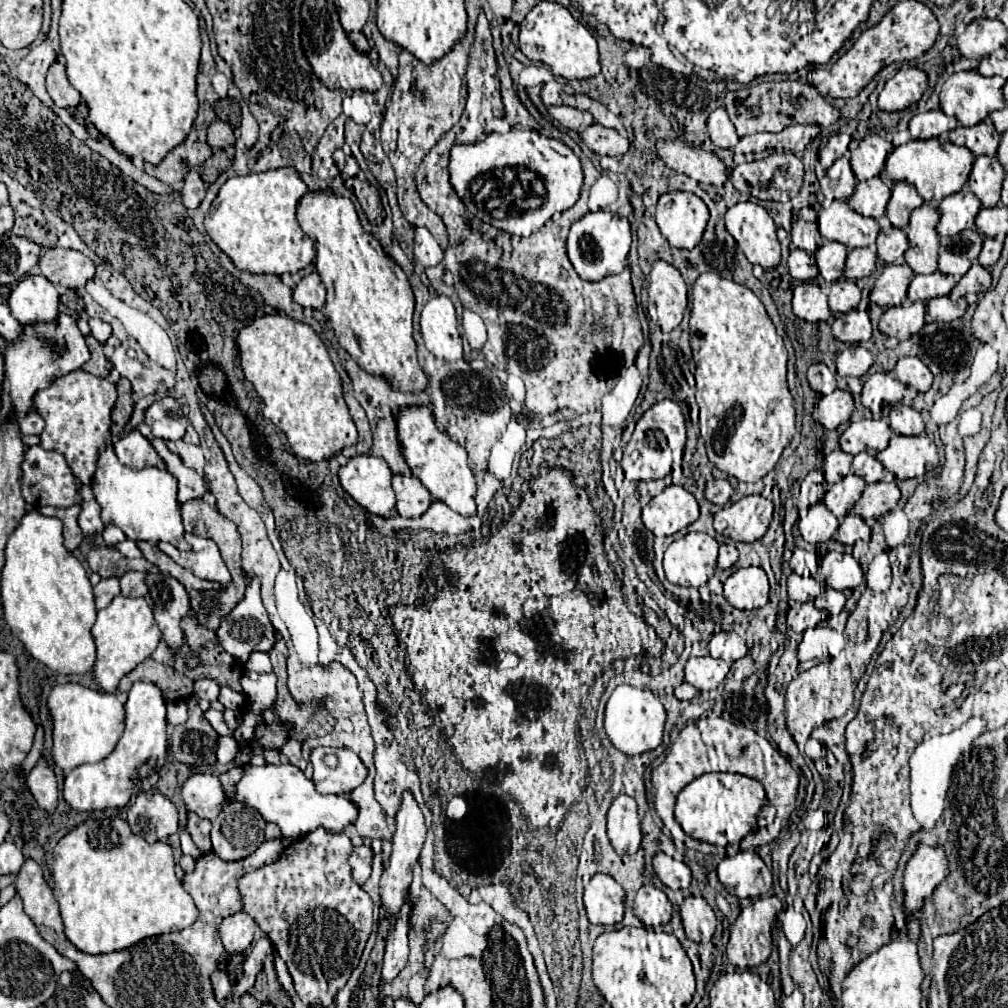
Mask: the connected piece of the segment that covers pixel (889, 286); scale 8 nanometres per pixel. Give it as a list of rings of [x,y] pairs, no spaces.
[[[908,264],[884,266],[882,274],[874,282],[874,288],[870,292],[870,300],[882,308],[900,306],[906,300],[910,274],[912,274],[912,270]]]

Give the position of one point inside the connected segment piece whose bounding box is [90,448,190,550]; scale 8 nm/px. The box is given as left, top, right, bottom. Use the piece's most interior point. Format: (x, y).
(143, 504)

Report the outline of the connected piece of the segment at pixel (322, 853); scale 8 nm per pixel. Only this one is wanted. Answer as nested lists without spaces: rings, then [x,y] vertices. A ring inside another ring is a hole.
[[[316,828],[314,832],[298,838],[294,844],[284,848],[276,862],[238,878],[244,912],[250,914],[254,922],[270,936],[280,958],[288,966],[300,1000],[306,1006],[312,1002],[318,1002],[322,1006],[334,1004],[336,992],[346,984],[352,970],[358,966],[364,944],[372,932],[372,900],[350,874],[348,858],[352,850],[354,846],[346,834],[334,836],[324,828]]]

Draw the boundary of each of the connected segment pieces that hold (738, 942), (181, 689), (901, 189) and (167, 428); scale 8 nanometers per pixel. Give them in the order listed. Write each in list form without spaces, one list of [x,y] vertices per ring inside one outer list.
[[[764,896],[758,900],[750,900],[742,906],[740,916],[736,918],[736,922],[730,928],[730,940],[726,946],[726,954],[728,960],[738,966],[738,968],[754,968],[760,966],[768,960],[770,952],[772,952],[772,922],[776,918],[776,914],[782,910],[782,902],[776,896]]]
[[[146,658],[142,664],[138,664],[132,672],[128,672],[120,684],[120,692],[128,692],[136,680],[146,680],[152,684],[158,684],[158,688],[164,694],[164,700],[182,700],[192,696],[192,680],[184,674],[180,676],[172,666],[154,662],[152,658]]]
[[[896,182],[892,188],[892,198],[886,206],[886,216],[890,218],[894,228],[904,230],[908,226],[912,210],[922,206],[922,202],[924,200],[920,198],[920,194],[916,192],[914,186],[910,186],[906,182]]]
[[[166,396],[162,400],[156,400],[146,410],[146,424],[152,428],[152,434],[156,438],[176,442],[184,436],[188,418],[184,416],[184,412],[176,400],[172,396]]]

